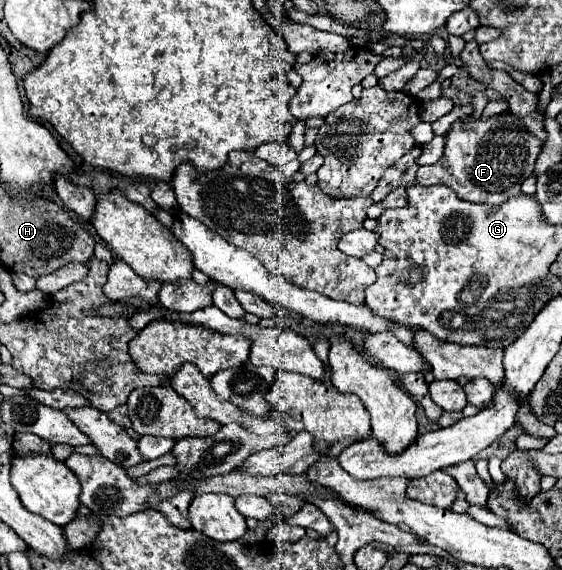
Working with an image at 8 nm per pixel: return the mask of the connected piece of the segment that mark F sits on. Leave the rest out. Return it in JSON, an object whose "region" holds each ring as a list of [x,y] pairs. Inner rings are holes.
{"region":[[[496,115],[486,121],[462,117],[452,123],[446,133],[444,155],[434,165],[418,167],[416,183],[446,185],[458,193],[460,199],[486,205],[502,205],[506,199],[520,193],[524,179],[534,175],[534,163],[542,149],[542,141],[534,137],[524,123],[512,115]]]}

